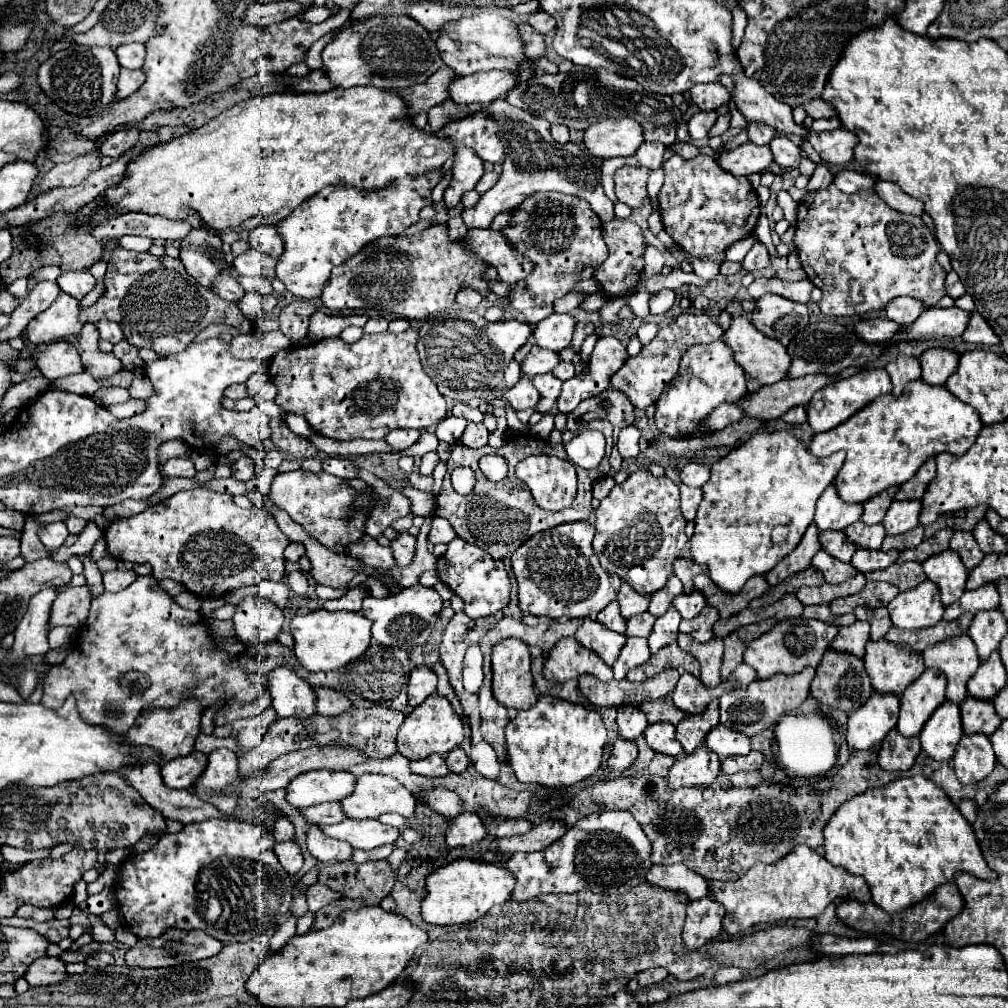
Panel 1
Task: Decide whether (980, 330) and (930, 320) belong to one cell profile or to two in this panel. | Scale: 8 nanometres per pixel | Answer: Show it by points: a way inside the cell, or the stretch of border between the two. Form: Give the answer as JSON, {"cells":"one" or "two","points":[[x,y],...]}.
{"cells":"two","points":[[960,339],[963,336],[965,329],[967,329],[967,325],[969,324],[971,317],[973,316],[973,311]]}

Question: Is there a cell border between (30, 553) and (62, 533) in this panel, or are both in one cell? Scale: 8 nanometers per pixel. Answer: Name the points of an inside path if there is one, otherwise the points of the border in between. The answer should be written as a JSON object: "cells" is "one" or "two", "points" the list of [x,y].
{"cells":"two","points":[[52,552],[42,544],[39,531],[49,523],[64,520]]}

